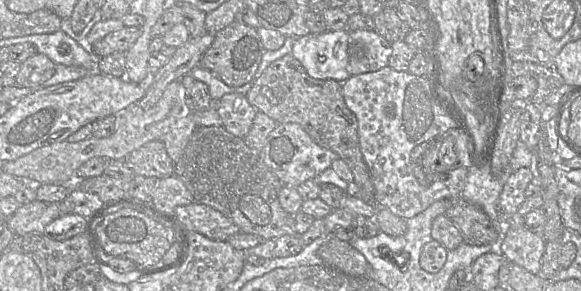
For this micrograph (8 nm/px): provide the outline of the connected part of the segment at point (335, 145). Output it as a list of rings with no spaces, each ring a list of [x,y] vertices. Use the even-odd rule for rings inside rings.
[[[289,54],[272,62],[246,97],[257,111],[277,123],[299,124],[317,144],[335,152],[350,168],[353,181],[360,189],[359,197],[374,202],[374,185],[360,149],[357,118],[345,104],[341,84],[310,77],[300,62]]]

